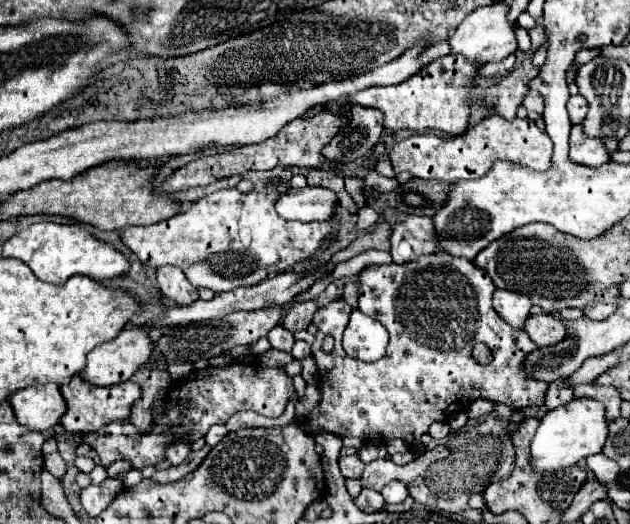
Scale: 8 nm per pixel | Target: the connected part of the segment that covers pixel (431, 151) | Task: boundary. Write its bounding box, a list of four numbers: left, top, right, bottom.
[390,114,552,184]

